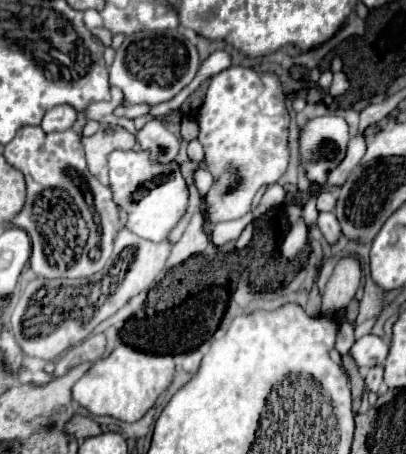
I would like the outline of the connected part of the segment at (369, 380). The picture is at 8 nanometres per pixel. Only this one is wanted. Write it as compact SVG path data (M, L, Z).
M372 367L365 377L365 383L367 390L378 393L383 384L383 368Z

